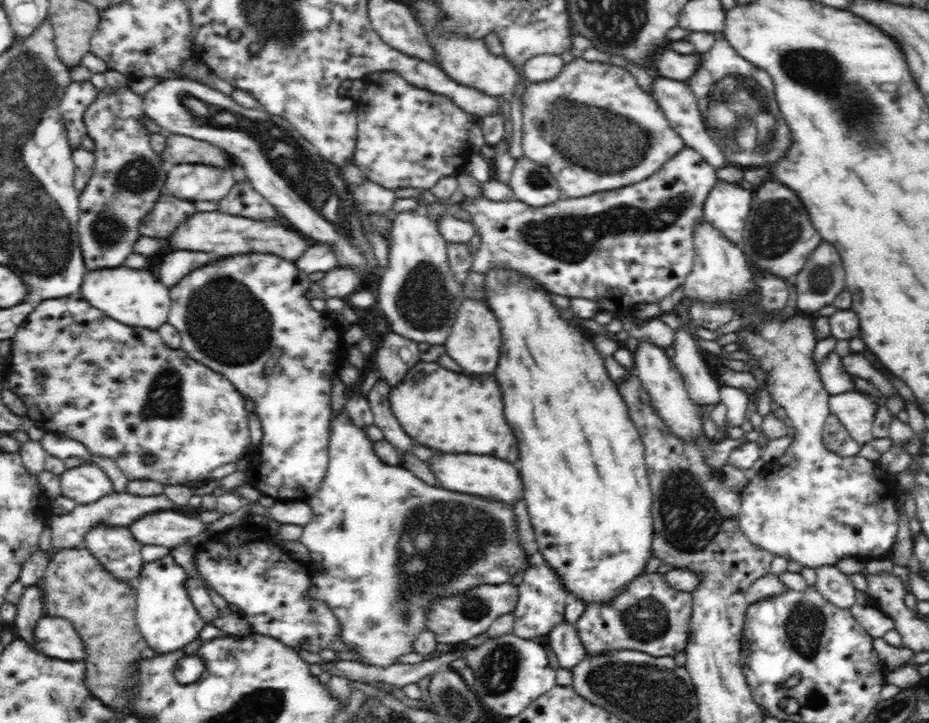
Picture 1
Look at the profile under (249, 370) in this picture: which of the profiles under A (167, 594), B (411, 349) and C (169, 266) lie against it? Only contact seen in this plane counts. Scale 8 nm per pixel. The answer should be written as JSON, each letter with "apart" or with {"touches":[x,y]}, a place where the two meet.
{"A":"apart","B":"apart","C":{"touches":[193,271]}}

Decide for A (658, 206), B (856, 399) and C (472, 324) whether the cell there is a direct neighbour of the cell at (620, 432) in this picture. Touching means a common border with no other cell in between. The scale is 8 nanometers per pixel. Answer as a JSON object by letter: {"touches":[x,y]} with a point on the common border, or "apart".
{"A":{"touches":[520,275]},"B":"apart","C":{"touches":[501,335]}}

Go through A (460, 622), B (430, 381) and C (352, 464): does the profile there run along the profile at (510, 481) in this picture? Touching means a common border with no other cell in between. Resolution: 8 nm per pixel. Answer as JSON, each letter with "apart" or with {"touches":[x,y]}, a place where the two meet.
{"A":"apart","B":{"touches":[478,454]},"C":{"touches":[475,495]}}

